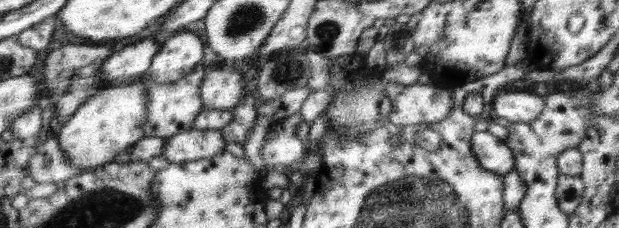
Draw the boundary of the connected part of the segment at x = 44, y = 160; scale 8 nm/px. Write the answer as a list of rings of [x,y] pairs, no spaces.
[[[45,139],[38,141],[35,154],[29,158],[27,175],[40,182],[61,182],[66,181],[71,176],[81,174],[81,169],[75,167],[75,163],[65,157],[59,139]]]

